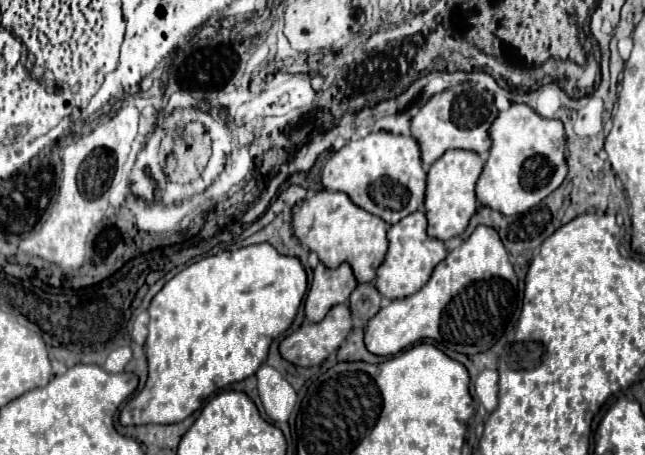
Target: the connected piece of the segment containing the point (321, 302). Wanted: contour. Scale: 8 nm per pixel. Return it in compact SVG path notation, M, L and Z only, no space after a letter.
M319 262L313 274L311 290L305 300L307 318L311 322L321 322L327 316L327 310L331 310L331 306L349 300L355 286L357 280L353 276L351 266L341 264L337 270L331 270Z

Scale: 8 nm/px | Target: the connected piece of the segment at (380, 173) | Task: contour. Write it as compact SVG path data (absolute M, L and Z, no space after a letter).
M375 132L361 140L349 140L335 152L323 166L321 182L325 190L345 192L363 210L395 224L423 206L427 172L421 166L421 146L413 136Z

